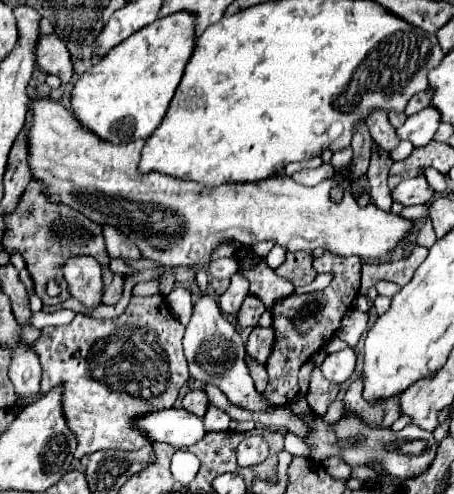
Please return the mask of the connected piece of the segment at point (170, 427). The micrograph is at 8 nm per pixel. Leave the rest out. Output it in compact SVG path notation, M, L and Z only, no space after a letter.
M183 408L137 414L133 418L133 428L141 432L149 442L165 442L177 450L191 446L205 436L203 420L191 412L185 412Z

